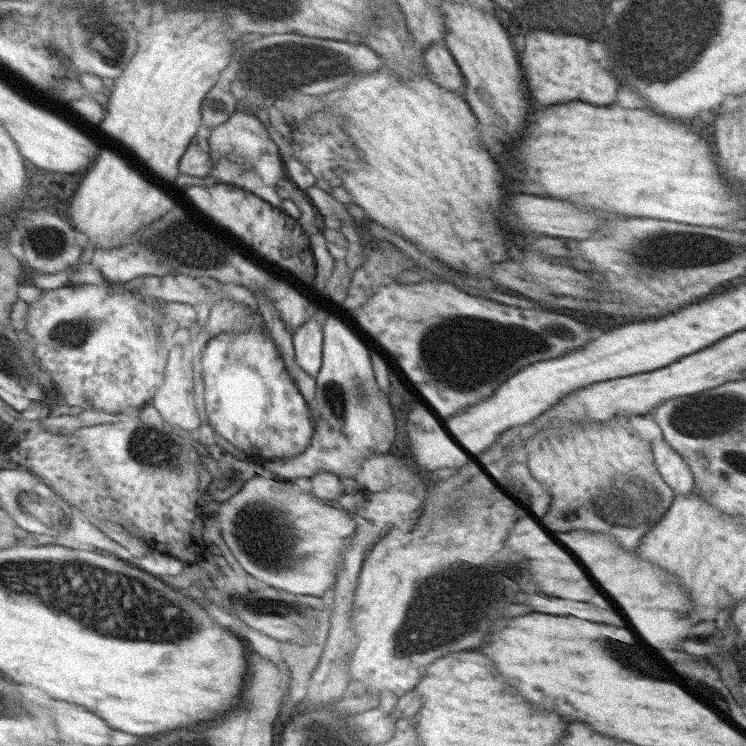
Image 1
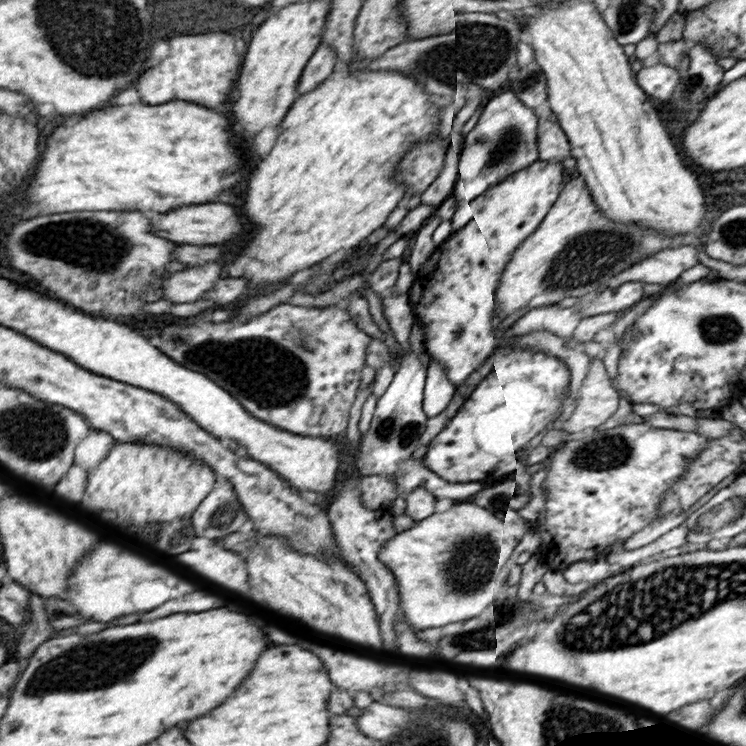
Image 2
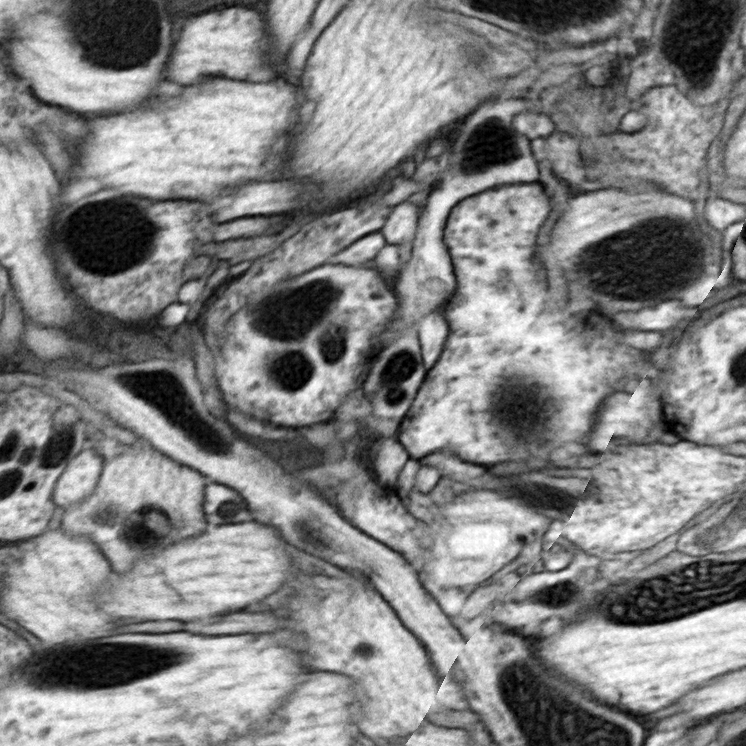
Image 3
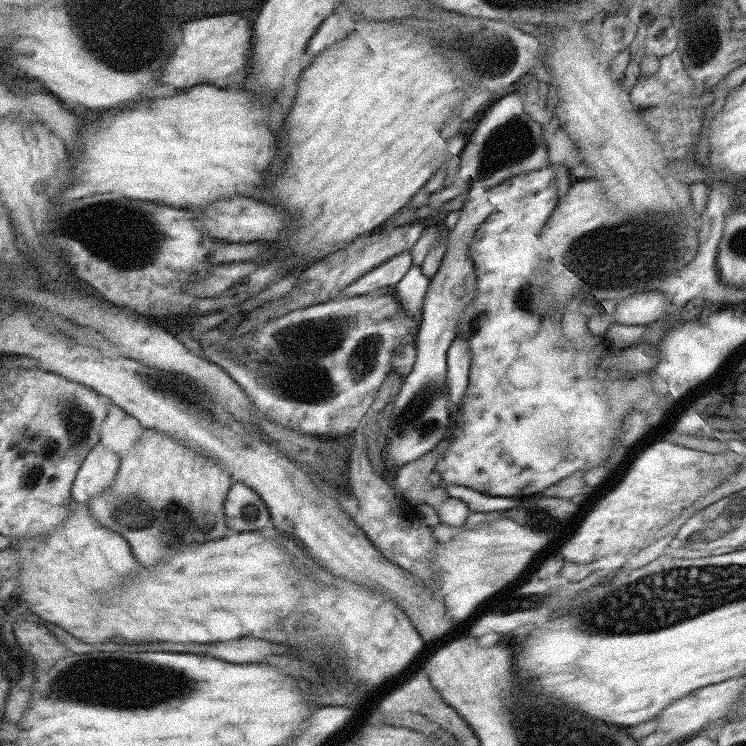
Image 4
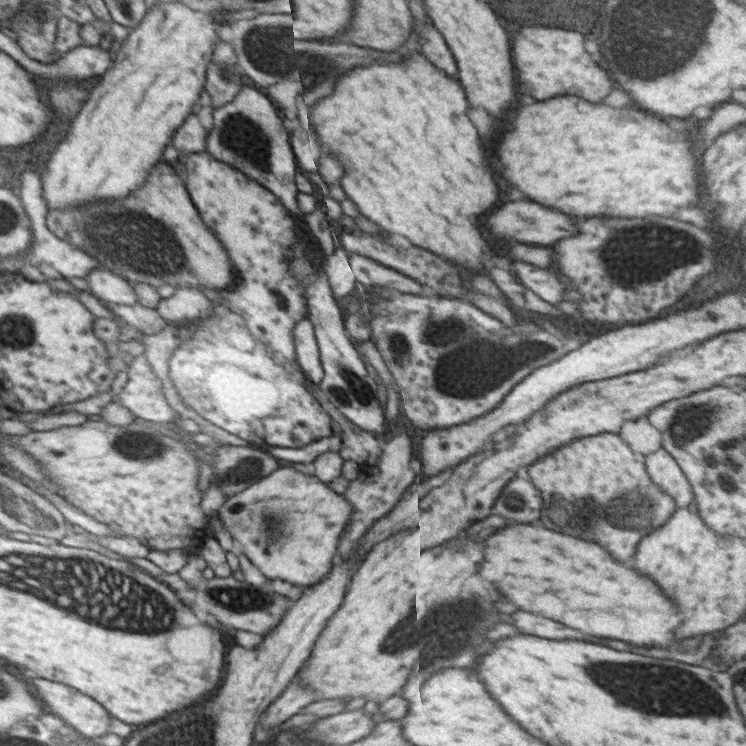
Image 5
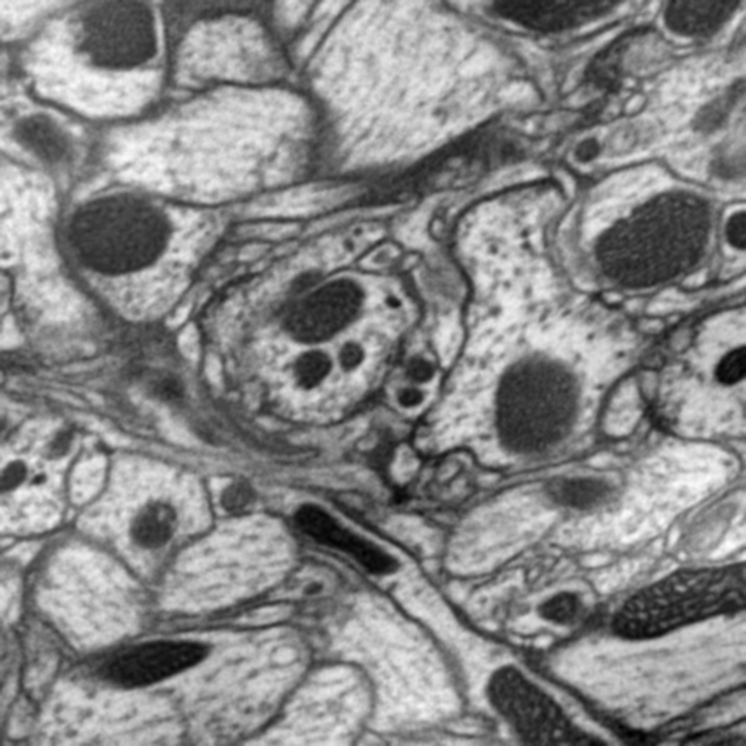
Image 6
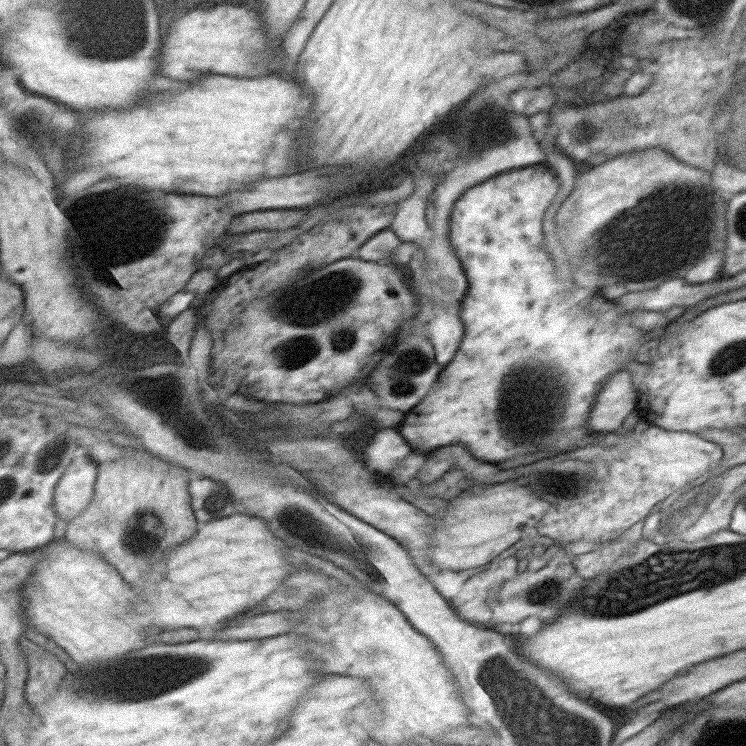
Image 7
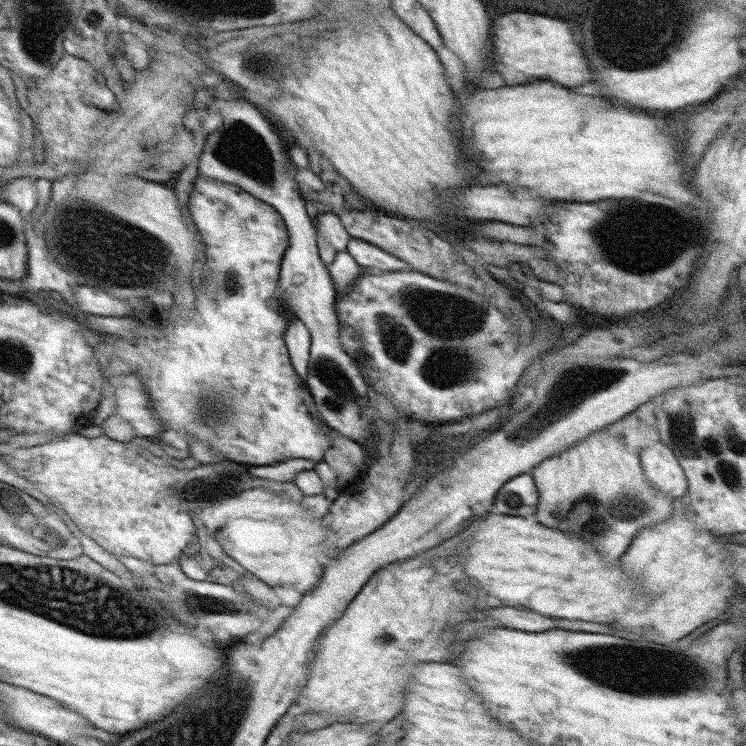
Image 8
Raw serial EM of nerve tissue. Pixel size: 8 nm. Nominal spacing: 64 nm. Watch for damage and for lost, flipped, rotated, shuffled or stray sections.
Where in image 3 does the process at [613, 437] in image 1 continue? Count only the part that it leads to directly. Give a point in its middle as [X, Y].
[140, 481]

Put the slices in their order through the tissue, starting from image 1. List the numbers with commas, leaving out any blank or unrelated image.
1, 2, 5, 4, 8, 3, 7, 6

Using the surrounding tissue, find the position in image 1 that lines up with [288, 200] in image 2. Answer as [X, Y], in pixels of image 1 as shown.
[450, 183]

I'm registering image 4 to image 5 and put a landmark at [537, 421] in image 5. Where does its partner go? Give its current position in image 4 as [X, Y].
[221, 419]

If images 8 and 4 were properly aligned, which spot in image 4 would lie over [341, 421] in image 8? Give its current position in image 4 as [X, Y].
[419, 442]

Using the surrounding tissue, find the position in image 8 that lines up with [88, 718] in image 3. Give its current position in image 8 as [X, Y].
[629, 721]

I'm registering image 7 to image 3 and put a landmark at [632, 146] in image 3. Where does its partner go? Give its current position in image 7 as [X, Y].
[639, 109]

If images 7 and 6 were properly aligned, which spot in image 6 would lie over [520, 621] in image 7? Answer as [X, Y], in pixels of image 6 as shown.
[532, 634]

